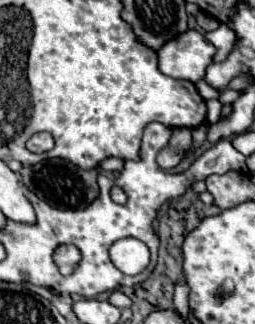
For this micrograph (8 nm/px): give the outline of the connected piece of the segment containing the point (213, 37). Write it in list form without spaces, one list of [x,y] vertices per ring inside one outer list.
[[[220,24],[216,30],[212,32],[206,32],[206,38],[216,46],[216,56],[214,56],[214,62],[222,62],[226,60],[226,56],[234,50],[234,44],[238,42],[236,38],[236,32],[228,26],[228,24]]]

